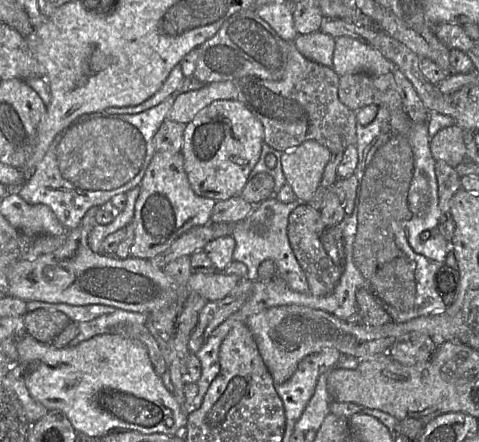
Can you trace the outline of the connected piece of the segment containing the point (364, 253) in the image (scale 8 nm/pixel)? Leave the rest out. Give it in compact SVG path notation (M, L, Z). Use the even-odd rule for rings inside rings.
M386 106L379 107L375 119L370 124L357 123L358 165L356 176L358 188L354 199L356 204L353 212L340 223L346 261L344 271L334 291L327 296L300 293L290 289L284 280L278 276L272 277L270 280L240 280L229 294L246 296L244 304L212 332L195 355L201 362L201 376L196 383L198 393L188 407L188 413L201 407L210 384L220 371L219 350L225 337L236 324L246 323L248 317L264 309L285 305L302 305L329 312L346 321L352 321L351 319L358 313L356 292L360 288L368 288L377 297L393 321L398 323L422 316L435 315L446 310L447 306L436 289L436 274L446 264L450 243L438 227L440 209L435 171L436 159L431 152L430 140L439 130L454 124L451 116L436 111L429 111L426 122L415 123L406 112L392 111Z

